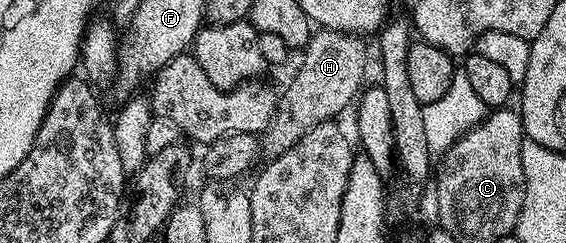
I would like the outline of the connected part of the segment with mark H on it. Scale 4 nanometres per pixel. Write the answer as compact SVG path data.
M317 30L310 35L303 49L305 57L293 76L293 81L279 96L277 110L269 125L259 136L259 152L272 158L291 150L303 134L307 134L319 122L336 121L345 107L352 105L362 91L361 79L365 76L365 44L360 35L352 32Z

